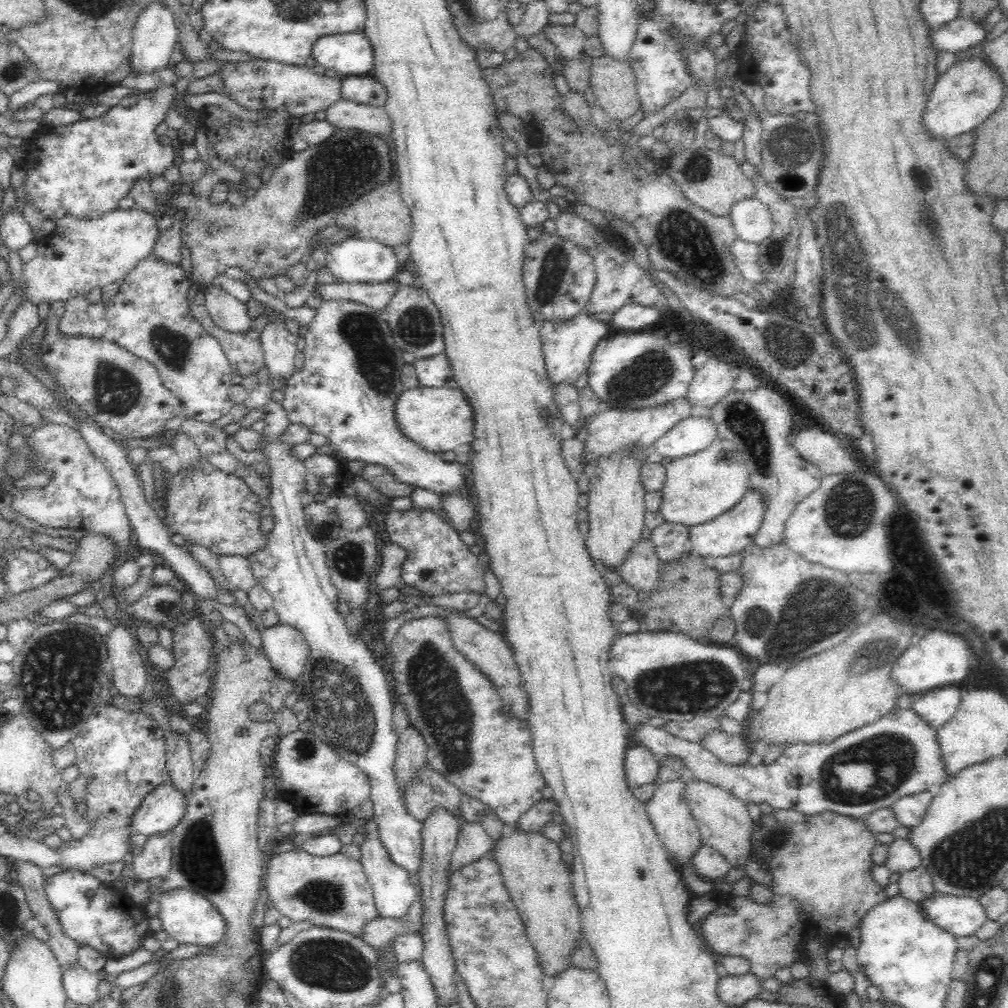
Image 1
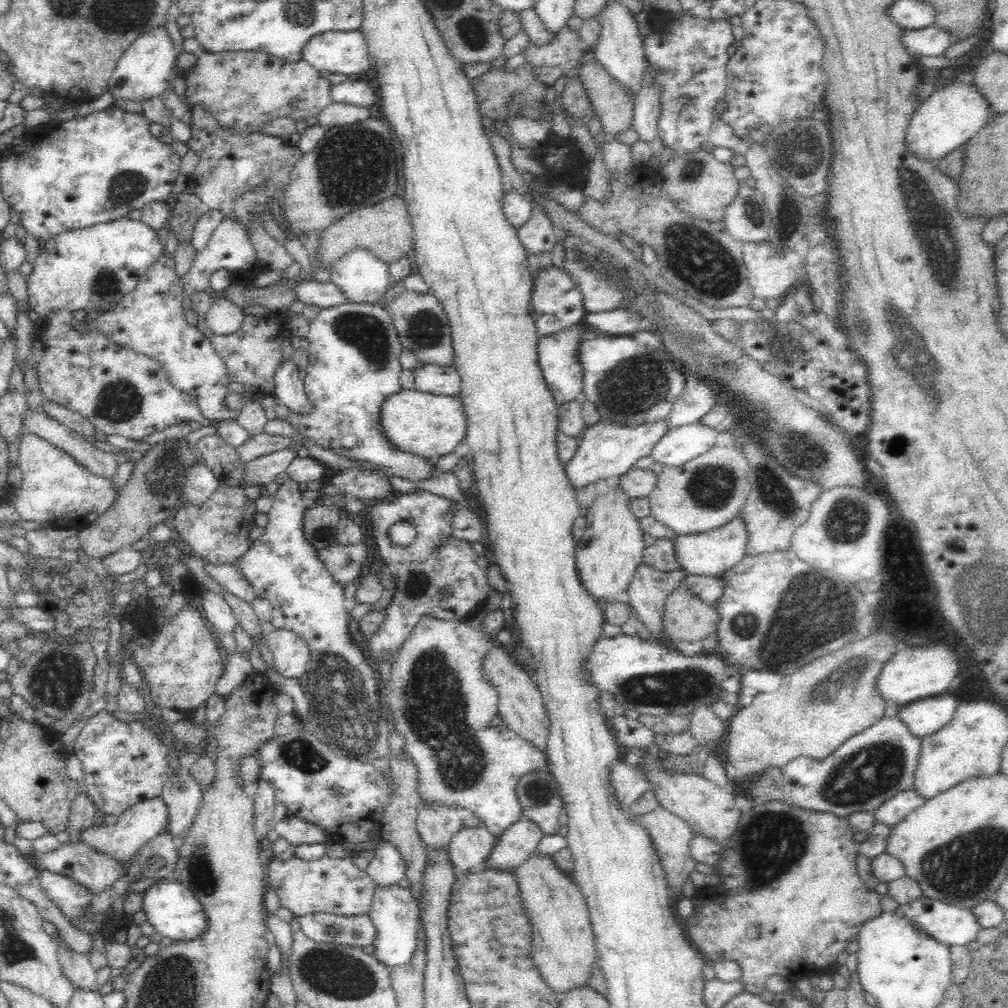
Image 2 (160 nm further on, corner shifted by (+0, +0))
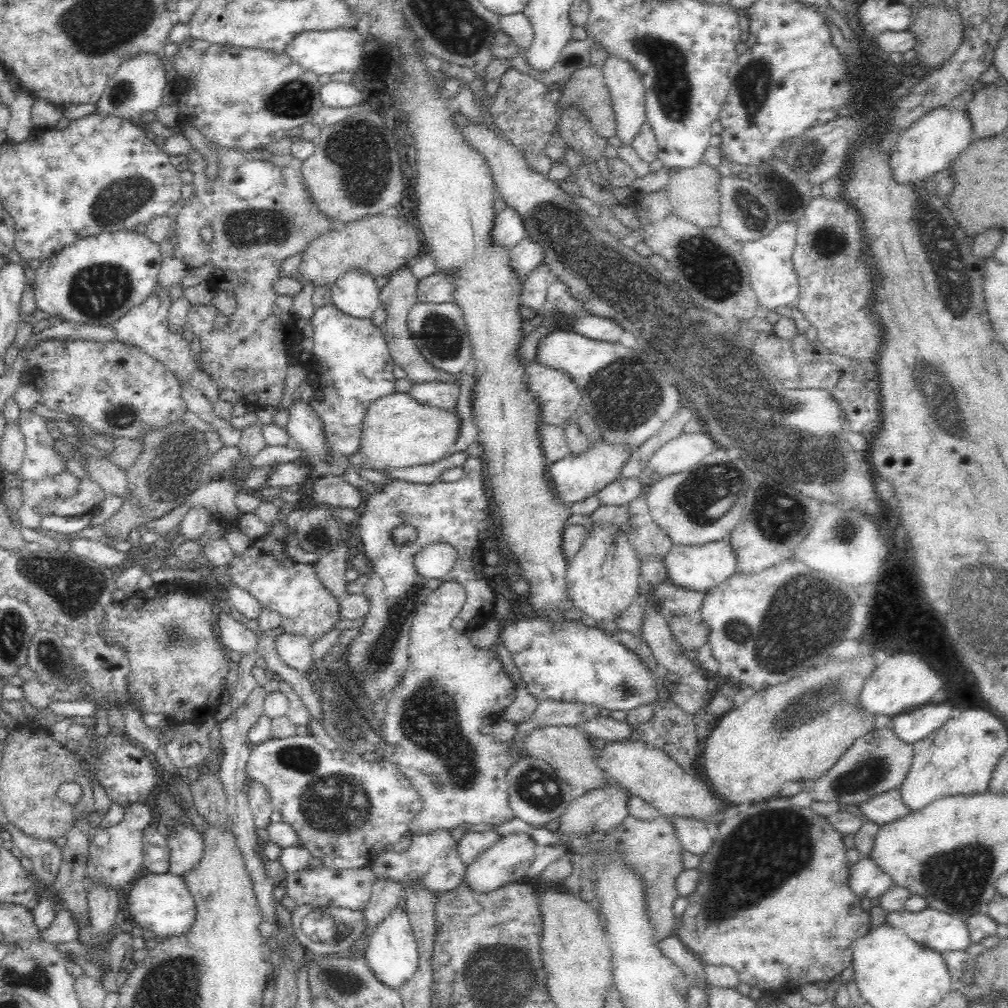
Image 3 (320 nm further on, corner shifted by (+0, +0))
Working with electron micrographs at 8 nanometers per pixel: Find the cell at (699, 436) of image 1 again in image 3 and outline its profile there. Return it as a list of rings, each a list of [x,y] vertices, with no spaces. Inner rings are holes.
[[[703,430],[694,434],[680,434],[664,444],[652,456],[649,468],[661,478],[686,472],[696,467],[706,456],[718,449],[718,445]]]

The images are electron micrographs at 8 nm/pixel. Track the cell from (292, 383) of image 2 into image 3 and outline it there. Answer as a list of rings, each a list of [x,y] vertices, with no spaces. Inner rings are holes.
[[[297,396],[294,403],[289,406],[290,420],[285,429],[293,446],[301,451],[300,458],[294,463],[309,467],[317,463],[326,463],[332,468],[332,460],[336,454],[328,447],[322,422],[311,404],[304,404],[299,399]]]

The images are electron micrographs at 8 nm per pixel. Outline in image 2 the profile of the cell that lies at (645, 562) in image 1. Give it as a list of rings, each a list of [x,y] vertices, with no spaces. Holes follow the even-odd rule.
[[[642,564],[634,573],[625,596],[632,612],[648,627],[653,640],[664,643],[668,649],[676,650],[664,632],[665,600],[680,586],[686,575],[686,571],[680,568],[663,573]]]

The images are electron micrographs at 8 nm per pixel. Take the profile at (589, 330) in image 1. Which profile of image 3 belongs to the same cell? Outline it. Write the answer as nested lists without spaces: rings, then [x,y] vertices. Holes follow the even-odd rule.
[[[532,360],[525,366],[524,381],[541,409],[541,423],[561,426],[582,406],[581,393],[568,375]]]

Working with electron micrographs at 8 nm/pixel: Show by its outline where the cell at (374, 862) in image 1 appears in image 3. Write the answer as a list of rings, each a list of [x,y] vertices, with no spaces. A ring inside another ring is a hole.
[[[402,905],[397,906],[396,910],[376,928],[364,956],[370,971],[376,975],[376,978],[382,981],[386,987],[398,992],[403,984],[410,980],[419,965],[418,943],[416,943],[416,938],[413,935],[407,912],[401,908]]]

